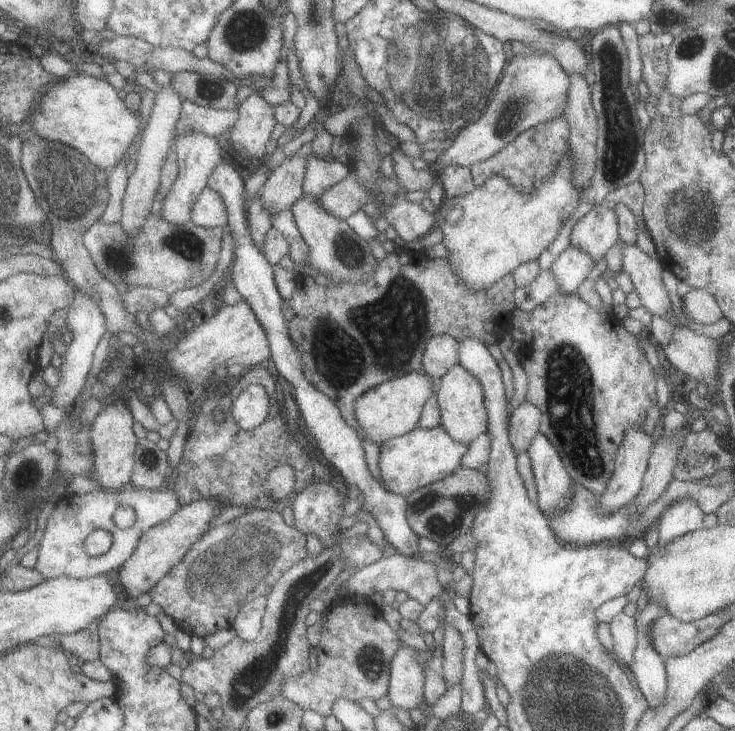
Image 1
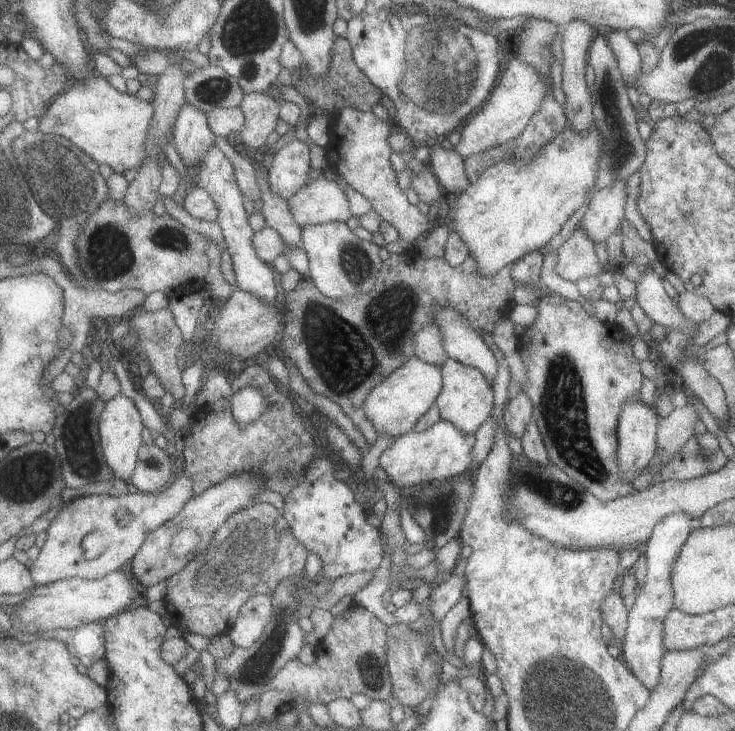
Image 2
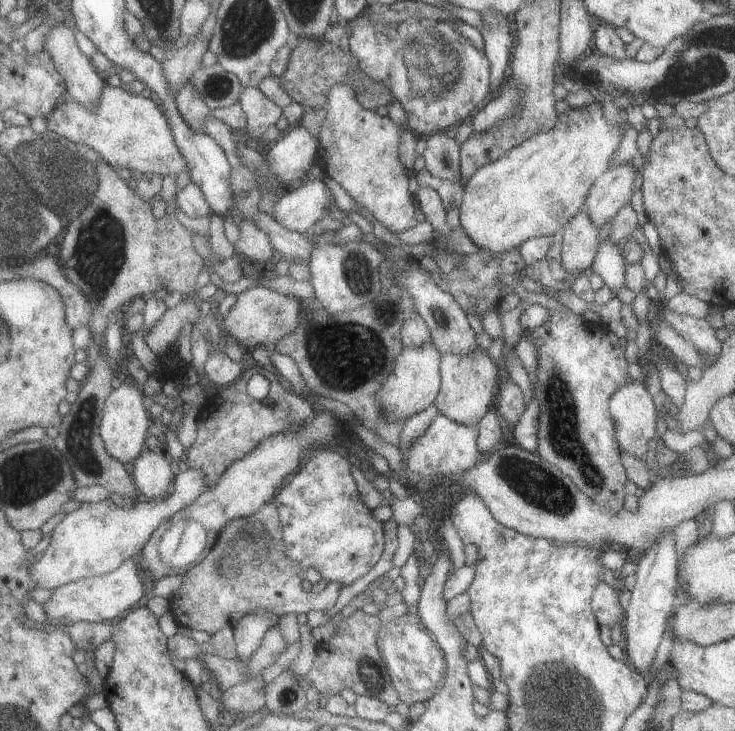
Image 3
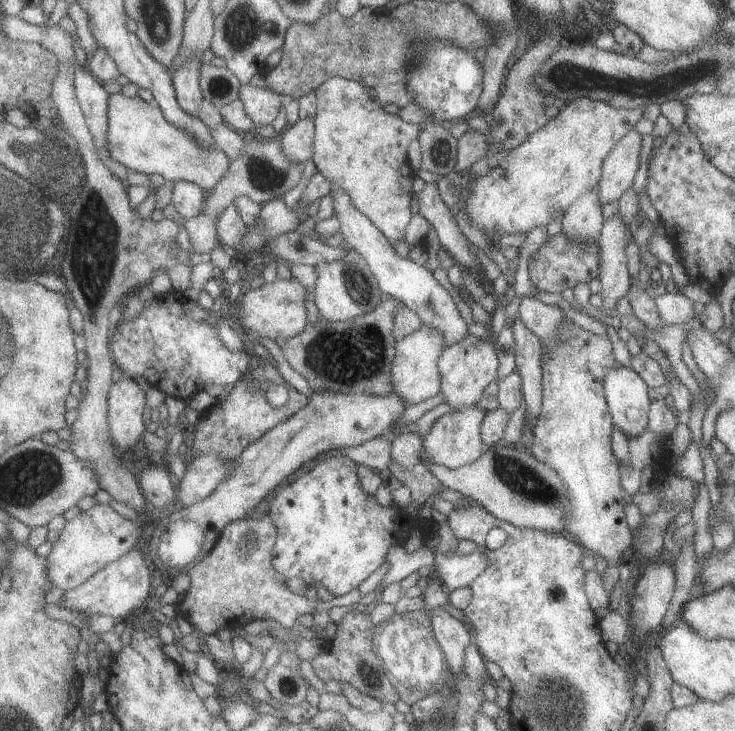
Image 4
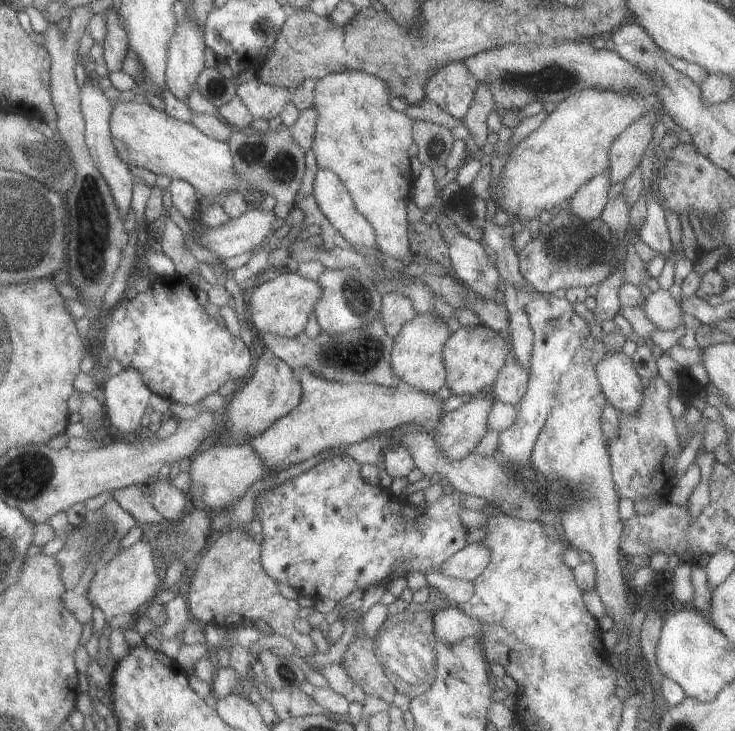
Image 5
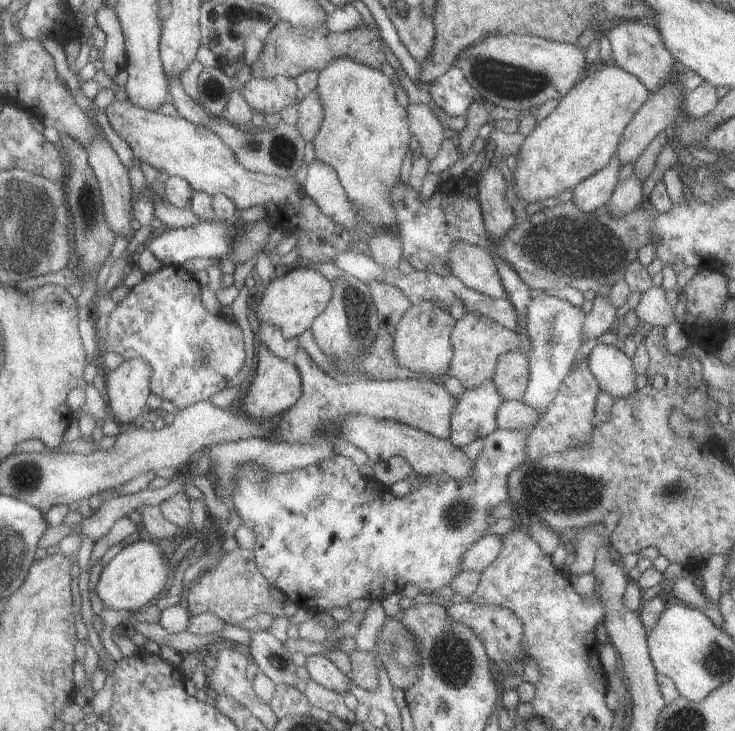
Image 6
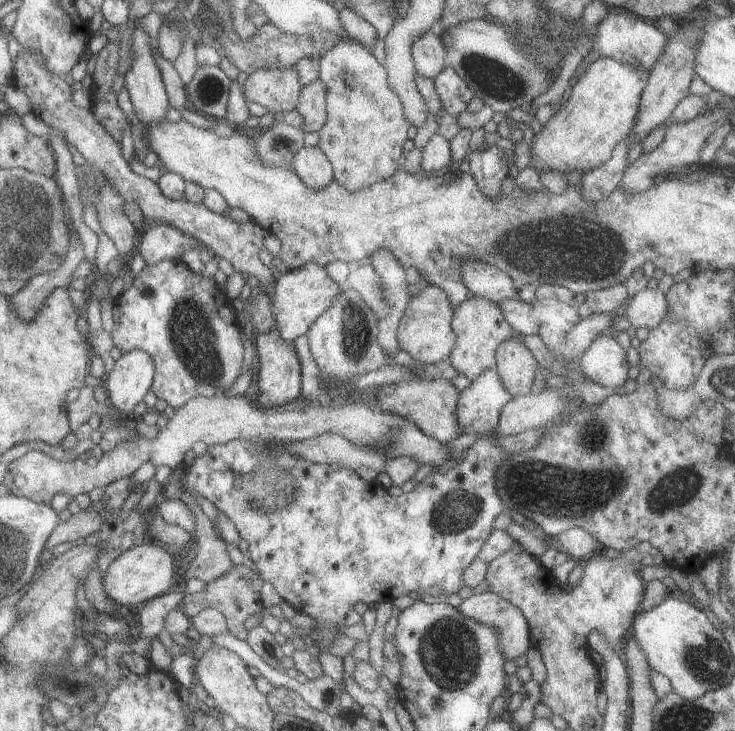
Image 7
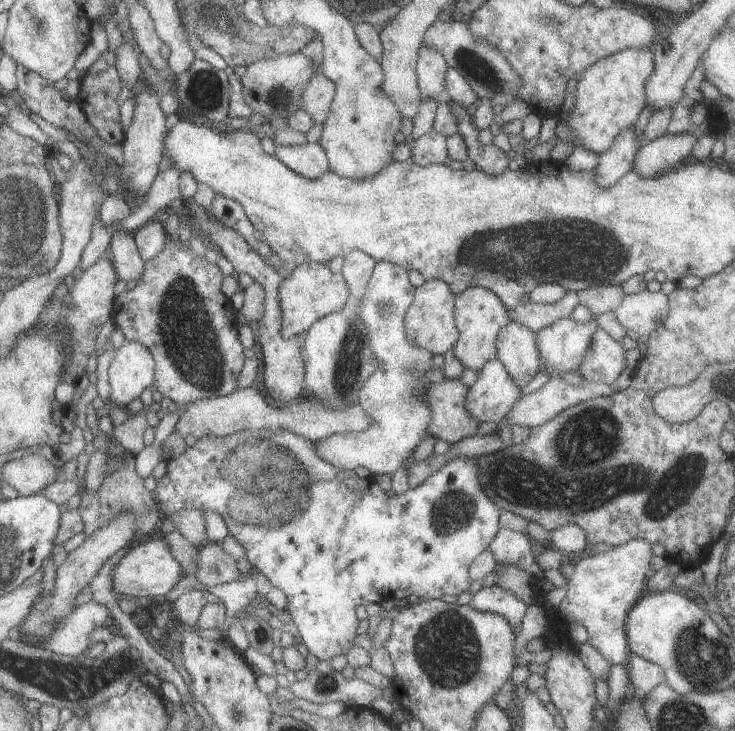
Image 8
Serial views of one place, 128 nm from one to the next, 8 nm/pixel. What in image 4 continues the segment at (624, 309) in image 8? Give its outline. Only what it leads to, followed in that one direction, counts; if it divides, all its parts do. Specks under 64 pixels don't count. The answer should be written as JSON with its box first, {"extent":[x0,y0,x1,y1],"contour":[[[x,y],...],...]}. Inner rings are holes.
{"extent":[654,290,694,325],"contour":[[[670,290],[668,293],[655,296],[654,304],[658,310],[658,316],[662,320],[662,324],[673,325],[685,323],[689,320],[694,320],[694,302],[682,293]]]}

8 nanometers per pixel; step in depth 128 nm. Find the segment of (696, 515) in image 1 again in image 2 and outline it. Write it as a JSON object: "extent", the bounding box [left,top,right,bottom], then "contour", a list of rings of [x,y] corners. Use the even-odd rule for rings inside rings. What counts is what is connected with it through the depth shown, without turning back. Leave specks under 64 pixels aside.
{"extent":[620,514,692,692],"contour":[[[670,514],[660,520],[652,530],[649,540],[641,547],[646,558],[646,575],[639,579],[636,602],[627,611],[627,628],[624,642],[620,647],[622,660],[638,678],[644,688],[650,692],[658,686],[661,663],[666,654],[662,646],[662,628],[665,617],[673,610],[673,592],[670,584],[670,568],[684,542],[690,536],[692,521],[688,514]]]}

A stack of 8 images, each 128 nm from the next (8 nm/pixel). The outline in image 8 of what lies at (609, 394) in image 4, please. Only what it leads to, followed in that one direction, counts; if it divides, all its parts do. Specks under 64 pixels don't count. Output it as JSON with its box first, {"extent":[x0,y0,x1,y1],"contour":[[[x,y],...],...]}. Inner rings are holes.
{"extent":[577,327,626,385],"contour":[[[598,327],[577,370],[590,382],[611,385],[626,368],[625,353],[621,341]]]}

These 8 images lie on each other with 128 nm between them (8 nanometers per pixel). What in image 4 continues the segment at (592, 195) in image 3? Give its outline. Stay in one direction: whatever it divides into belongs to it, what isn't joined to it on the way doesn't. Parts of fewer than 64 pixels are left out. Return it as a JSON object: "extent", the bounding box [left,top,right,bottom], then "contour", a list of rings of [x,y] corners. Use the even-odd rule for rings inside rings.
{"extent":[597,129,644,205],"contour":[[[632,129],[610,150],[603,162],[602,174],[597,184],[601,205],[618,202],[622,194],[633,186],[640,164],[642,140],[644,136]]]}

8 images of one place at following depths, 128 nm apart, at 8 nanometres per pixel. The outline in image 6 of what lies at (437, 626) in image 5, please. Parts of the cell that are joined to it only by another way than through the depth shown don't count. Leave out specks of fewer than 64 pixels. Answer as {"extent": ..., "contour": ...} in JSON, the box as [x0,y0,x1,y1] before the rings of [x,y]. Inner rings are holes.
{"extent":[446,602,523,663],"contour":[[[462,602],[453,604],[446,608],[448,618],[452,622],[458,624],[466,624],[466,628],[470,628],[486,647],[488,656],[497,662],[512,663],[512,660],[520,660],[522,658],[522,650],[520,650],[520,642],[522,642],[523,628],[522,622],[514,616],[514,612],[500,608],[499,606],[486,606],[486,604],[474,604],[474,602]]]}

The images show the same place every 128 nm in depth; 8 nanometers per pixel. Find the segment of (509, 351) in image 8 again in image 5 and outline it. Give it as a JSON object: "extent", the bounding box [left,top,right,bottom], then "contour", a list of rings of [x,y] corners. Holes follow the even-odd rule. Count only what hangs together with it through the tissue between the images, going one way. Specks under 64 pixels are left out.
{"extent":[491,356,529,405],"contour":[[[508,356],[496,380],[491,384],[495,399],[517,405],[526,394],[529,372],[522,368],[516,359]]]}

